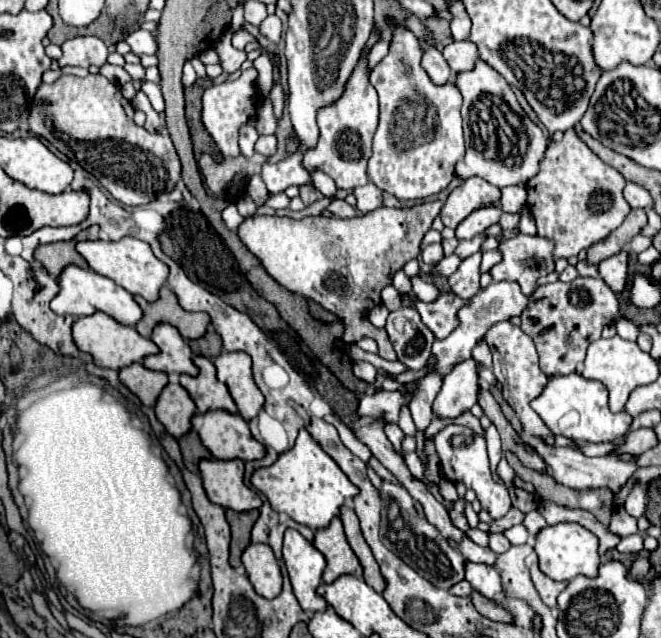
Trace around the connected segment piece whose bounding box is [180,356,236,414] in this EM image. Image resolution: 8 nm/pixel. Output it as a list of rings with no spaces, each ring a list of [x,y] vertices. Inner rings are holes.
[[[194,356],[194,364],[200,368],[198,376],[180,374],[180,384],[192,396],[198,412],[202,414],[206,410],[228,410],[234,414],[236,404],[228,394],[226,384],[216,378],[214,364],[204,356]]]

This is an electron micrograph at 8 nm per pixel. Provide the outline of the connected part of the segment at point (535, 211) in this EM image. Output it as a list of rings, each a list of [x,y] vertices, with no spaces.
[[[570,128],[560,142],[550,142],[540,162],[540,172],[528,180],[528,208],[536,220],[538,234],[554,240],[554,256],[570,258],[580,250],[604,240],[630,214],[630,206],[622,196],[626,180],[608,164],[604,164]]]

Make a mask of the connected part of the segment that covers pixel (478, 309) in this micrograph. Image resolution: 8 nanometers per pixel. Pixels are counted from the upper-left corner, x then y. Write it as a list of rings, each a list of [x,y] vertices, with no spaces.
[[[492,282],[488,288],[480,290],[468,306],[464,306],[458,312],[458,320],[460,326],[444,340],[436,340],[436,344],[432,344],[432,356],[436,358],[436,364],[432,366],[430,374],[448,374],[456,364],[464,362],[470,358],[472,348],[482,340],[484,332],[498,320],[508,320],[512,316],[520,316],[520,312],[526,308],[528,298],[520,292],[520,286],[516,282]]]

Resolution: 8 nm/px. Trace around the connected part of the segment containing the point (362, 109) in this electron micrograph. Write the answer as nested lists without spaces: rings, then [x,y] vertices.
[[[364,56],[360,58],[356,70],[352,72],[346,92],[338,102],[332,106],[320,108],[318,112],[318,128],[320,128],[320,142],[314,150],[308,150],[304,156],[306,170],[322,170],[326,172],[338,188],[354,190],[358,186],[368,184],[366,164],[372,156],[372,136],[378,126],[378,96],[374,86],[368,82],[368,70]]]

